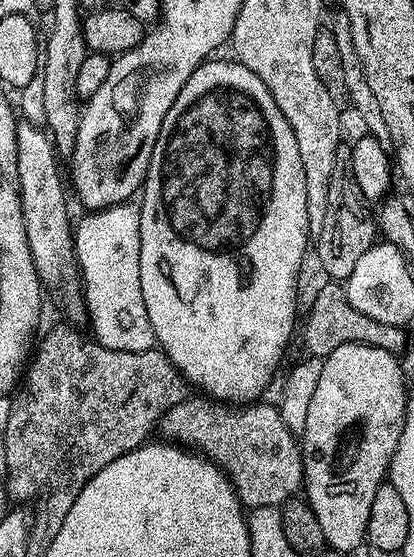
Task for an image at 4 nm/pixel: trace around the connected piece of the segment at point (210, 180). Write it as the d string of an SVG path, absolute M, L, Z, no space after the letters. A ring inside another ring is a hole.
M220 57L205 61L185 81L185 89L177 93L177 101L173 101L173 109L165 113L165 121L161 125L161 133L157 137L157 145L153 149L153 157L149 161L147 175L143 179L141 196L143 203L138 204L140 211L140 259L155 259L151 251L155 247L163 247L163 251L171 251L167 261L171 263L171 279L175 279L175 299L171 299L171 319L165 329L155 332L156 344L169 357L171 364L179 370L179 374L187 380L192 388L200 387L204 396L218 399L228 405L247 405L258 400L259 395L271 383L283 354L287 351L287 342L291 334L296 334L295 311L297 312L297 292L300 288L300 276L304 270L303 258L307 255L307 235L311 231L309 225L309 205L305 193L305 169L301 169L301 153L297 149L297 137L293 137L293 129L289 129L289 121L277 109L277 101L265 89L261 77L245 65L237 61L226 63Z

